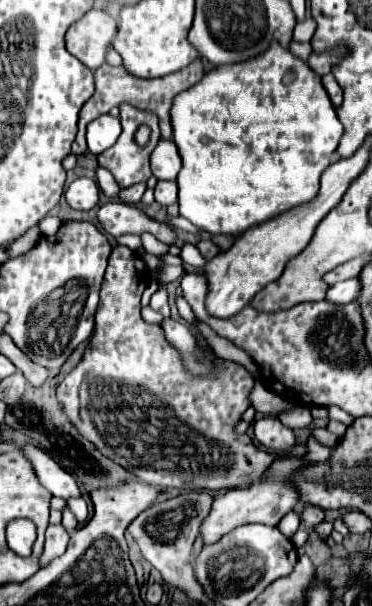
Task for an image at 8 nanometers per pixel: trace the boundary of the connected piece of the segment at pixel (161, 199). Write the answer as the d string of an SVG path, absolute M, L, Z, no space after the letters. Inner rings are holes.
M158 181L156 183L156 203L168 207L178 201L178 187L176 181Z

